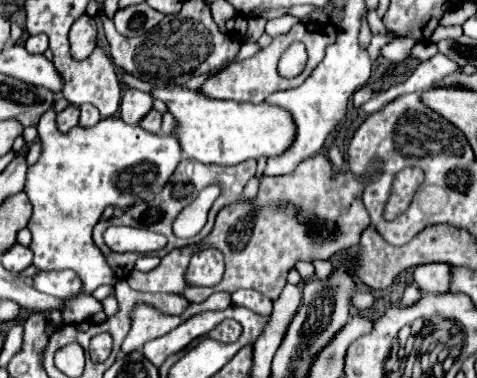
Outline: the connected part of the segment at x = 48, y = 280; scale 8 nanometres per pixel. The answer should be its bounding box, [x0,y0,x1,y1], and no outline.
[34,270,82,298]

